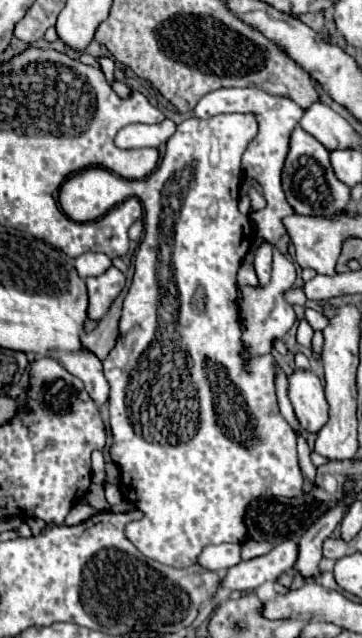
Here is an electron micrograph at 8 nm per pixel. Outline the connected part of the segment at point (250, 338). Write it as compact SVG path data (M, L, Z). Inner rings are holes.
M273 249L273 275L269 285L265 287L247 287L247 285L237 285L237 297L239 297L239 307L243 313L243 351L241 351L241 359L243 361L251 361L257 359L261 355L271 353L273 345L273 337L283 337L293 323L297 321L297 315L293 311L293 307L283 299L283 291L287 291L293 283L295 283L295 265L285 259L277 249Z

